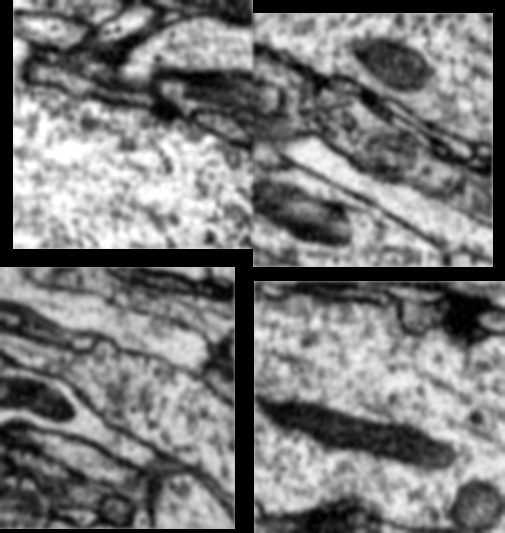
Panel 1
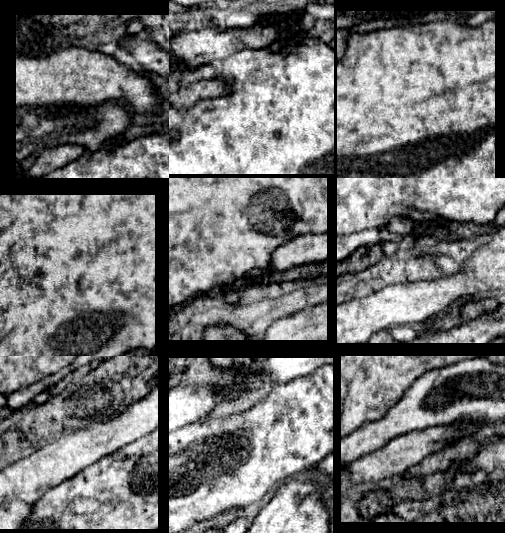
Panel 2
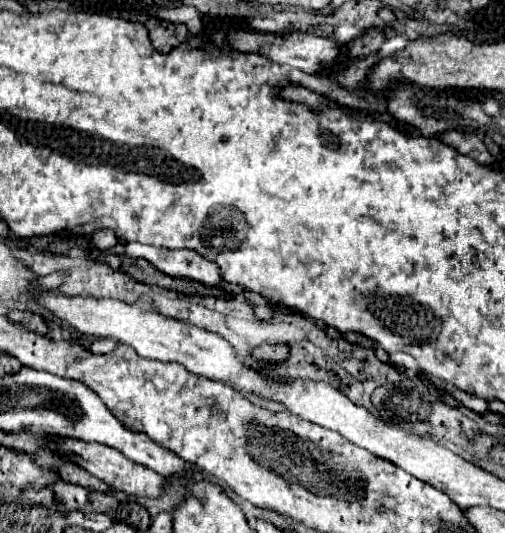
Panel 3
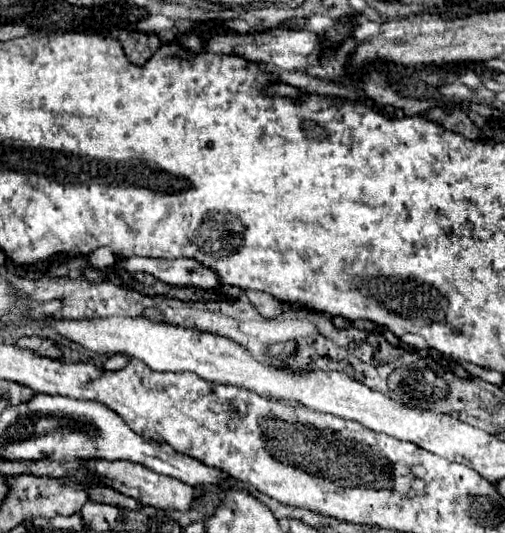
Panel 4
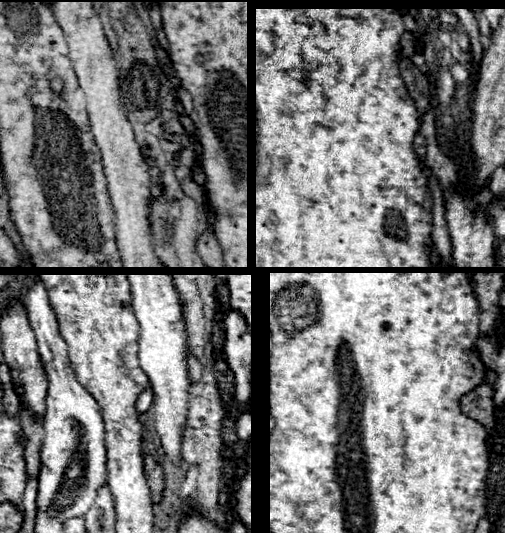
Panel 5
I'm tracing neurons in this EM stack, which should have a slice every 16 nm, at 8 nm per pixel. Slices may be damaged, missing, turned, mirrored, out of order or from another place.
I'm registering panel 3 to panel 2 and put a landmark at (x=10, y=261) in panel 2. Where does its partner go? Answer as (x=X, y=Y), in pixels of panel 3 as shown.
(x=480, y=244)

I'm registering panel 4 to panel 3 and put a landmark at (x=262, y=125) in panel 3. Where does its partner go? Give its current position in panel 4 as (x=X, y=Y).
(x=245, y=125)

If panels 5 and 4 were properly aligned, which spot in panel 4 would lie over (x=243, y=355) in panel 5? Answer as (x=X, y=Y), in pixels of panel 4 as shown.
(x=171, y=267)

